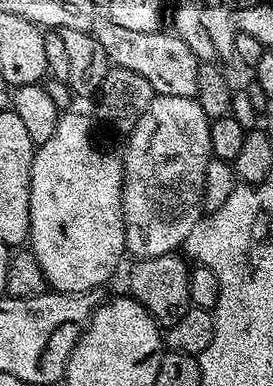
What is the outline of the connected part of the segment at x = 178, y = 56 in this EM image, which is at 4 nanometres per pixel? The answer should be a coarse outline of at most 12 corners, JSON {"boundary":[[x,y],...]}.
{"boundary":[[97,17],[112,66],[153,95],[197,97],[201,63],[175,32]]}

